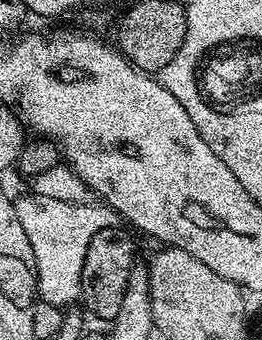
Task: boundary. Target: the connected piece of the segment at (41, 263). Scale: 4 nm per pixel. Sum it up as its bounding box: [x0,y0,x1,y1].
[16,195,114,307]

